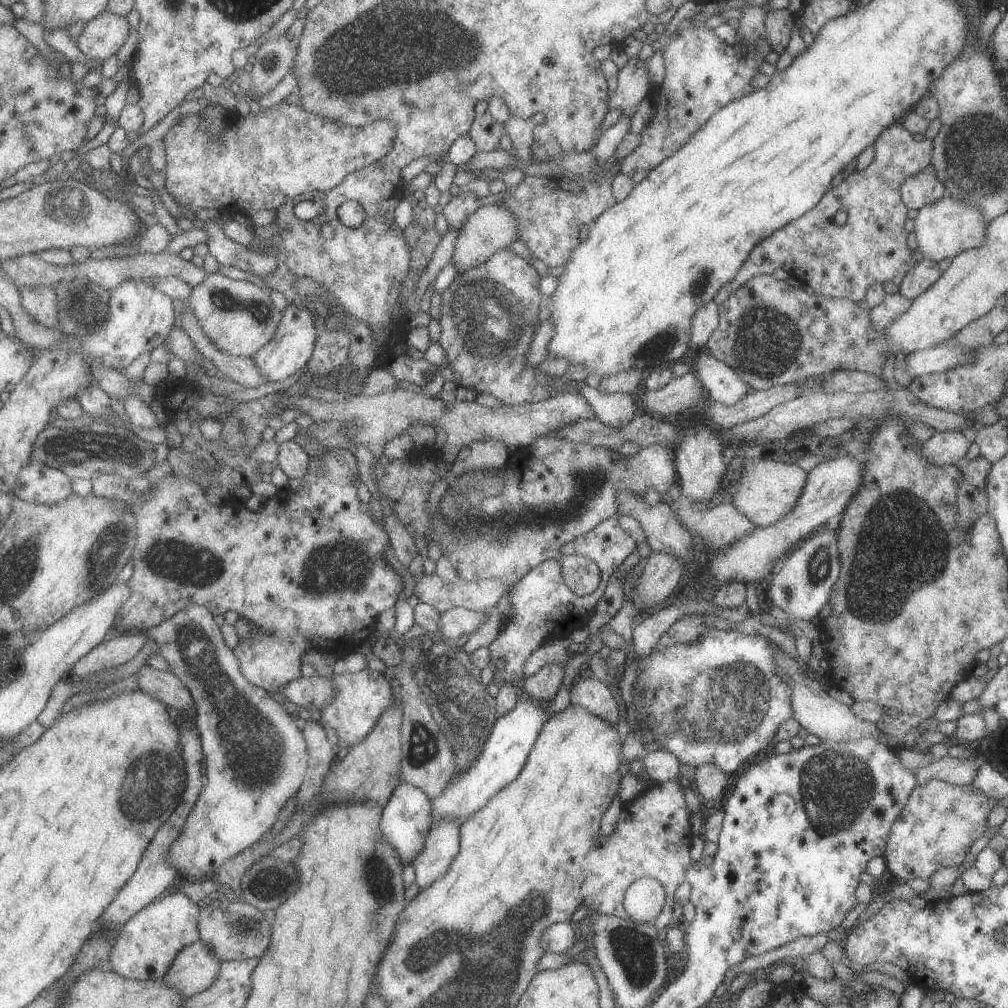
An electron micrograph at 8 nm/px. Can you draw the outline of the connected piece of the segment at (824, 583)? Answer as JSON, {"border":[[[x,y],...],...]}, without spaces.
{"border":[[[830,529],[817,530],[816,533],[812,533],[811,536],[783,562],[783,566],[781,566],[778,573],[776,573],[775,576],[769,577],[768,580],[762,584],[762,588],[771,604],[783,610],[788,616],[787,620],[811,620],[811,618],[819,616],[819,610],[821,610],[822,606],[827,602],[831,587],[834,585],[840,573],[840,556],[838,555],[838,538],[836,534],[836,530]]]}

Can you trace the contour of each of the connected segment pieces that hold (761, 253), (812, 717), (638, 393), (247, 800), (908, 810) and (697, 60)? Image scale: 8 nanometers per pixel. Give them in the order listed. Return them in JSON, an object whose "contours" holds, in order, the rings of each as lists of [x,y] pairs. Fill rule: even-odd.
{"contours":[[[[900,121],[893,123],[875,139],[873,160],[862,170],[853,170],[835,188],[827,189],[821,200],[811,210],[797,220],[788,222],[777,229],[771,236],[760,240],[751,249],[737,274],[726,284],[726,290],[732,293],[749,278],[771,274],[773,270],[785,270],[789,275],[809,285],[813,292],[829,298],[851,299],[863,302],[868,286],[875,283],[893,282],[900,284],[907,270],[911,267],[911,251],[907,249],[907,233],[903,229],[908,208],[900,197],[901,183],[912,174],[927,167],[932,157],[932,140],[915,140]],[[845,212],[844,224],[835,224],[833,214]]],[[[777,646],[775,650],[774,663],[780,679],[790,686],[792,716],[800,724],[800,728],[804,728],[808,734],[815,734],[821,741],[835,741],[836,743],[881,738],[882,733],[875,723],[855,717],[847,705],[835,701],[827,695],[826,689],[822,687],[821,683],[803,672],[805,670],[809,674],[812,673],[811,669],[807,667],[807,663],[804,664],[801,660],[798,663],[795,662]]],[[[691,371],[680,377],[673,377],[656,391],[638,386],[631,394],[639,411],[661,419],[667,415],[675,416],[685,409],[693,410],[697,405],[705,405],[710,401],[695,372]]],[[[188,606],[143,634],[157,642],[160,654],[169,664],[169,670],[187,684],[198,706],[196,728],[204,748],[207,783],[182,833],[170,846],[168,860],[183,878],[188,877],[193,883],[199,883],[217,877],[230,858],[237,857],[261,841],[273,823],[279,822],[279,814],[287,810],[287,802],[291,802],[291,798],[295,798],[302,788],[308,764],[306,741],[293,723],[289,705],[277,703],[268,690],[247,680],[240,660],[225,644],[215,615],[207,606]]],[[[933,779],[913,787],[886,838],[882,857],[887,870],[903,883],[912,878],[928,880],[941,867],[957,868],[971,844],[986,833],[987,815],[997,803],[972,784],[950,785]]],[[[743,6],[740,9],[742,17],[738,20],[738,28],[735,30],[744,38],[738,44],[727,45],[713,33],[713,29],[708,29],[703,23],[699,26],[689,23],[661,51],[664,58],[664,77],[649,92],[656,115],[639,133],[639,145],[621,160],[619,173],[631,177],[637,170],[649,172],[683,146],[716,110],[754,91],[749,80],[758,72],[759,61],[763,61],[754,47],[754,42],[757,37],[766,38],[766,14],[762,7]]]]}

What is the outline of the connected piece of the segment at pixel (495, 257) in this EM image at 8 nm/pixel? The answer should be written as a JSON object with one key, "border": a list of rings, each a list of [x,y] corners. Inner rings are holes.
{"border":[[[505,248],[505,249],[501,249],[500,251],[494,252],[490,257],[487,257],[487,260],[484,260],[483,262],[479,263],[477,266],[465,269],[464,271],[461,271],[460,273],[458,273],[458,275],[452,280],[452,282],[447,286],[447,288],[445,288],[440,293],[440,297],[441,297],[440,298],[440,316],[438,321],[439,321],[439,326],[441,329],[441,334],[439,334],[438,343],[442,346],[442,349],[444,350],[446,360],[447,360],[446,364],[448,365],[447,367],[449,367],[453,372],[455,372],[455,374],[459,375],[459,383],[457,386],[463,386],[465,388],[473,388],[473,390],[475,390],[475,392],[477,393],[487,392],[491,394],[491,396],[495,397],[500,403],[500,405],[519,406],[519,405],[526,405],[529,403],[536,403],[537,401],[542,401],[542,400],[548,399],[549,397],[553,397],[561,391],[554,392],[553,394],[551,394],[551,390],[553,391],[552,386],[554,387],[554,385],[556,385],[557,383],[561,383],[561,388],[563,388],[568,383],[568,380],[565,379],[564,375],[562,375],[561,378],[559,378],[557,376],[548,375],[547,373],[544,373],[544,372],[539,373],[539,371],[535,367],[532,367],[531,365],[528,365],[526,363],[526,354],[528,353],[531,340],[534,337],[533,334],[535,334],[533,330],[536,330],[538,326],[540,325],[540,323],[538,323],[537,321],[536,314],[539,310],[539,305],[542,302],[544,302],[544,299],[545,299],[544,296],[539,293],[539,289],[537,289],[537,285],[540,279],[541,279],[540,276],[537,275],[537,272],[528,263],[528,261],[524,260],[523,258],[519,257],[517,254],[513,253],[513,251],[510,251],[509,248]]]}

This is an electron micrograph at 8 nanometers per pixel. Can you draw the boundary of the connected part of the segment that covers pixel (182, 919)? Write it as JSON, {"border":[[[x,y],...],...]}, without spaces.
{"border":[[[167,892],[160,899],[140,910],[133,918],[130,918],[129,922],[122,926],[111,951],[114,971],[130,979],[143,979],[145,981],[157,978],[163,979],[179,952],[200,940],[201,935],[198,924],[201,914],[202,908],[199,908],[183,892]]]}

